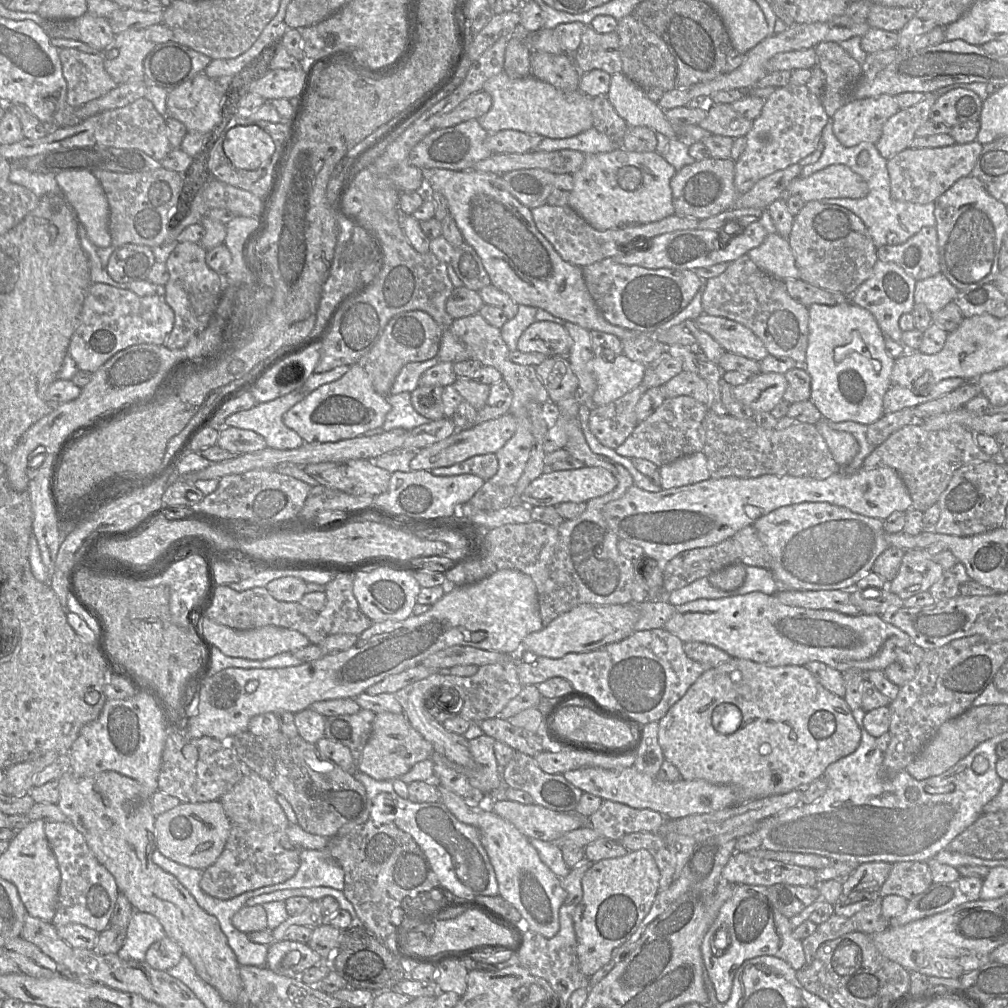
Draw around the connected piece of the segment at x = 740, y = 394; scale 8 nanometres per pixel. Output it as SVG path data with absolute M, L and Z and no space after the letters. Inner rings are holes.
M757 373L742 385L734 386L732 394L754 412L770 412L783 400L788 383L781 373Z

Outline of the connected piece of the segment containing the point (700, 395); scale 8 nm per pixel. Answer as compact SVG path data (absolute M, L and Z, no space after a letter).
M683 370L660 386L665 399L677 396L690 396L706 405L708 402L707 383L699 375Z

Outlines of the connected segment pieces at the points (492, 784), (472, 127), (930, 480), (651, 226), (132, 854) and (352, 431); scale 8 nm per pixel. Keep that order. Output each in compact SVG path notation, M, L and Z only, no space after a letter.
M483 734L469 740L469 749L474 759L474 768L458 765L442 754L433 752L431 760L437 764L445 764L466 776L469 783L483 792L491 802L495 799L506 799L506 789L501 769L494 754L495 739Z
M469 120L452 127L435 129L412 149L409 161L421 169L472 170L478 161L486 159L492 154L485 147L488 135L478 120Z
M919 421L904 426L891 434L888 439L875 447L864 459L864 469L889 467L894 469L903 480L911 498L912 508L925 512L936 504L947 488L954 472L959 468L992 460L975 441L975 433L960 425L949 429L929 431Z
M545 204L531 211L539 232L549 241L564 261L578 267L585 267L607 258L613 258L618 254L632 253L624 252L623 247L636 240L645 239L646 243L651 242L654 237L665 233L697 229L699 224L697 219L682 218L674 214L656 222L598 231L568 205L549 206Z
M105 771L93 777L79 778L75 777L73 774L66 773L58 779L59 787L59 801L57 806L60 808L62 813L68 818L69 823L71 823L76 830L78 830L84 837L88 847L91 852L94 854L98 862L103 865L114 877L117 888L119 892L123 893L133 908L140 912L149 913L155 916L162 927L165 930L166 936L171 940L175 941L182 948L183 955L185 955L192 965L195 968L197 975L204 980L206 983L214 987L222 999L232 1005L239 1007L239 997L243 991L242 982L240 978L239 968L240 965L237 961L237 958L230 948L225 934L222 932L218 920L205 912L187 891L187 889L177 880L175 876L164 871L158 865L152 861L152 853L156 850L156 841L155 841L155 829L154 821L155 816L151 810L150 799L140 799L141 786L139 783L129 777L123 776L115 771Z
M356 363L340 379L321 385L290 408L284 414L283 422L298 433L305 443L337 442L380 428L390 409L386 396L374 389L367 372Z

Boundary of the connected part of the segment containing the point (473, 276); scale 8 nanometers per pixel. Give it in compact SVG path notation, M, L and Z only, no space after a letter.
M466 242L455 248L450 262L464 287L479 292L491 285L491 281L476 251Z

